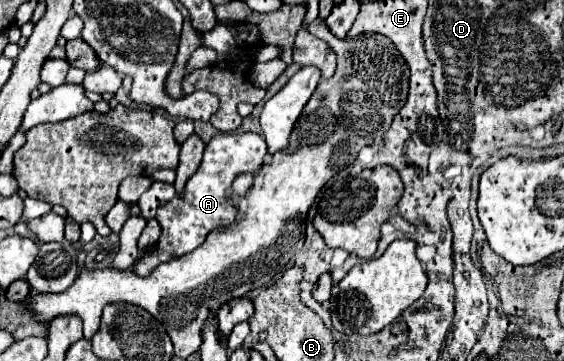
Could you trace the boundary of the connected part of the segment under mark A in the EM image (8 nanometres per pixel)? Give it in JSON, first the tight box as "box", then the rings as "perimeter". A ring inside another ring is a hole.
{"box":[134,132,266,276],"perimeter":[[[238,132],[238,134],[216,134],[208,142],[204,150],[201,164],[188,178],[184,194],[174,196],[170,202],[158,206],[156,220],[162,228],[160,238],[156,242],[156,248],[152,252],[144,252],[134,262],[134,272],[138,276],[148,276],[156,266],[162,262],[170,262],[172,258],[182,256],[184,252],[194,250],[212,230],[220,226],[232,224],[236,220],[238,210],[235,207],[235,200],[232,199],[232,178],[244,172],[258,172],[266,156],[266,142],[256,132]]]}

